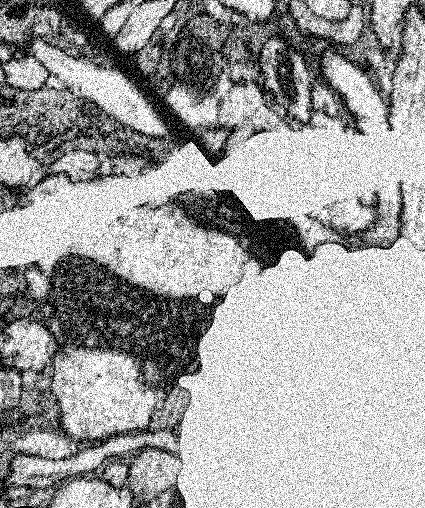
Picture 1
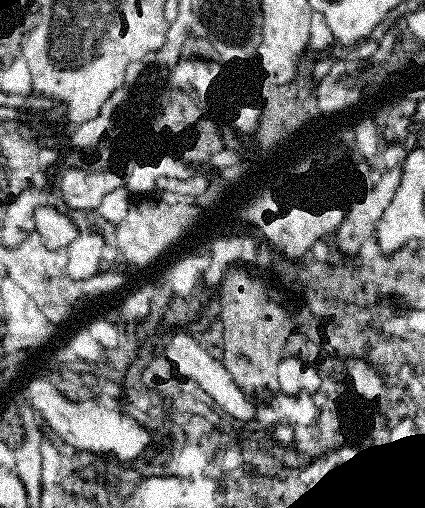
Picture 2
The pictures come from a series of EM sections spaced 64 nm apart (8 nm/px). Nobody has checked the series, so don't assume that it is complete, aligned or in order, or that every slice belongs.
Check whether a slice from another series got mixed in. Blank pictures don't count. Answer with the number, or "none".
none

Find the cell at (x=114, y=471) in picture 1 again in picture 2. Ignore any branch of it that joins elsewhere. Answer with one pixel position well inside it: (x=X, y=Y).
(x=319, y=40)

